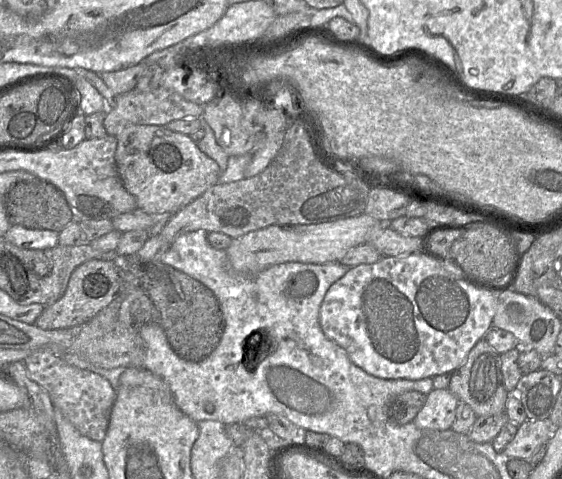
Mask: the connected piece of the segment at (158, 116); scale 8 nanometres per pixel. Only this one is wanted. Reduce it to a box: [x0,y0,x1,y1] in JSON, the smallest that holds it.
[104,88,203,136]

